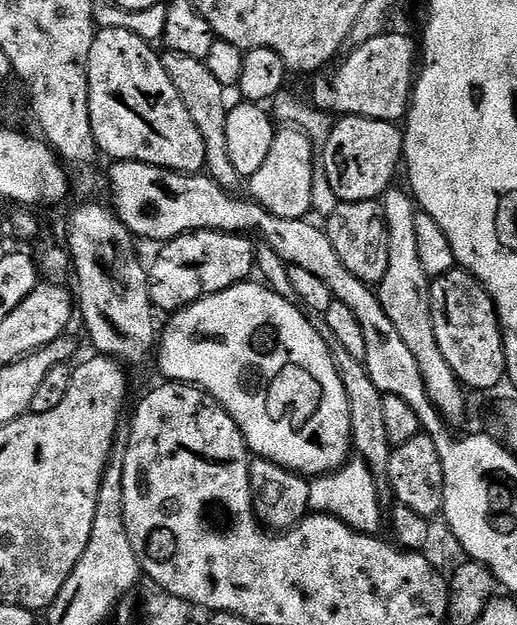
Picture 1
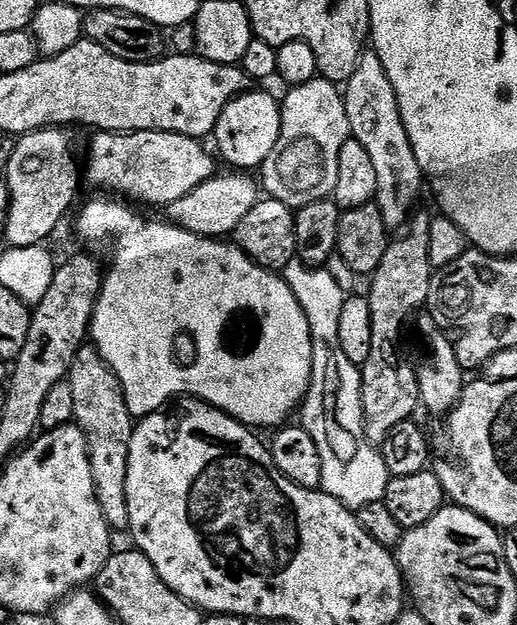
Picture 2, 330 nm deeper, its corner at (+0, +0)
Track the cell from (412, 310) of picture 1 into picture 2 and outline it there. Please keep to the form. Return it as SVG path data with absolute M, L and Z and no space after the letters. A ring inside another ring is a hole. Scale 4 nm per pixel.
M368 50L361 55L354 74L343 85L342 91L346 118L350 118L351 139L366 146L374 162L374 171L378 174L378 190L374 203L380 209L384 225L389 230L400 227L403 229L417 207L415 204L420 196L420 184L422 188L422 173L418 158L414 158L402 114L398 110L394 86L390 86L390 78L386 78L386 70L375 52Z

